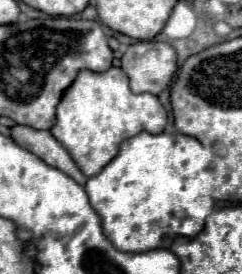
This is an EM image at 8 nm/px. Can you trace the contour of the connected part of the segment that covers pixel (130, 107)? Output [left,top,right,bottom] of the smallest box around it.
[51,67,167,175]

